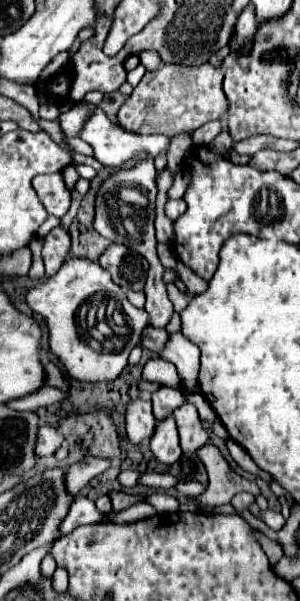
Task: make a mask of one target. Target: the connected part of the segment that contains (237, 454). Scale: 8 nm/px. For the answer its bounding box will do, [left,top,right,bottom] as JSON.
[226,439,272,481]

